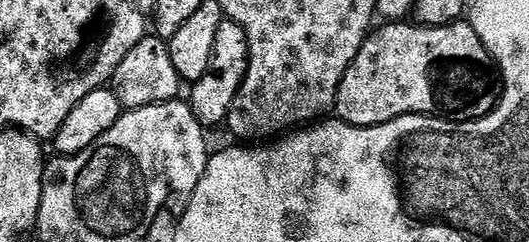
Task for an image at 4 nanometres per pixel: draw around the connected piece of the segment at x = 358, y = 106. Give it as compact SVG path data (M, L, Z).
M408 21L391 23L380 31L375 29L368 34L337 89L333 111L343 122L354 127L376 127L400 119L403 115L432 115L449 119L452 123L468 123L491 112L499 104L502 93L503 76L499 74L499 64L485 49L470 22L420 27Z

